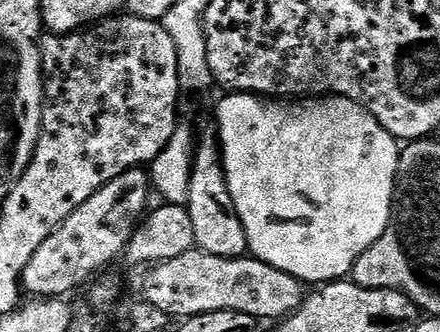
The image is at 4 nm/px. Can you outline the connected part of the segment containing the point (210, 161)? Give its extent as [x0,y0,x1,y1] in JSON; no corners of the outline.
[186,143,249,260]

